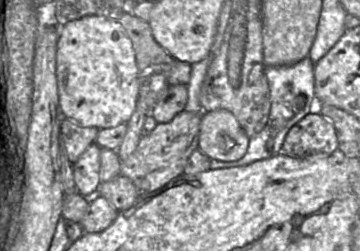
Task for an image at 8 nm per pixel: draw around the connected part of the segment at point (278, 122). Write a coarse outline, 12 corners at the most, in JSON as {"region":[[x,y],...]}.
{"region":[[314,64],[264,66],[271,101],[247,152],[210,169],[245,166],[281,153],[289,130],[317,112]]}

